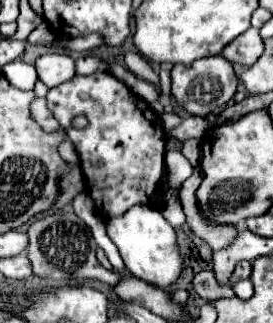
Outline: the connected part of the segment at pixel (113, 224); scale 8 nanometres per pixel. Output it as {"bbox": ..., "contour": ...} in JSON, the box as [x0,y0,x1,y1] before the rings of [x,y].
{"bbox":[107,204,183,288],"contour":[[[143,204],[129,208],[129,212],[125,212],[123,218],[113,218],[107,222],[107,234],[117,244],[121,258],[133,276],[157,288],[169,288],[171,284],[177,282],[183,270],[183,258],[179,254],[177,234],[157,208]]]}

